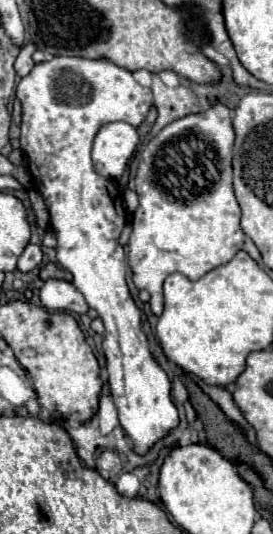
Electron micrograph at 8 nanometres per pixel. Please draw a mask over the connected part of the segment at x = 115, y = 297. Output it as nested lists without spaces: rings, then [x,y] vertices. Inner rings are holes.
[[[57,55],[49,61],[35,63],[31,73],[23,77],[17,85],[17,99],[23,107],[21,117],[21,149],[27,153],[29,171],[33,177],[35,187],[43,195],[49,215],[51,227],[57,235],[57,261],[73,275],[73,285],[85,295],[89,307],[93,307],[103,325],[105,325],[105,339],[103,339],[103,353],[107,359],[107,373],[109,373],[109,391],[119,411],[119,423],[127,437],[133,441],[137,453],[149,451],[149,447],[165,437],[177,423],[177,409],[171,401],[171,383],[167,373],[157,365],[151,357],[149,343],[145,333],[141,331],[141,311],[137,309],[133,297],[129,295],[125,283],[125,251],[119,245],[121,229],[125,227],[125,209],[123,197],[115,181],[109,181],[93,169],[91,161],[91,143],[97,131],[111,121],[125,121],[137,127],[153,107],[153,93],[149,87],[141,87],[131,71],[115,65],[107,57],[99,59],[85,59],[85,57],[71,57],[71,55]]]

